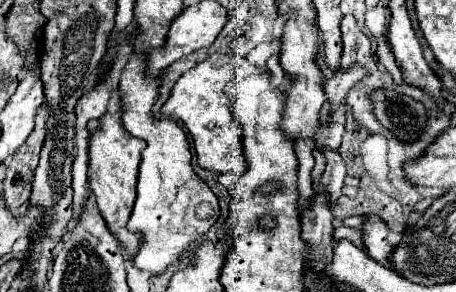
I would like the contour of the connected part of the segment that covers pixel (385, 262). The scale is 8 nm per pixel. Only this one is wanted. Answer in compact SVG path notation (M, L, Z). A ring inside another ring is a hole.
M366 216L364 224L362 224L362 242L366 246L366 252L368 254L374 254L374 260L380 262L382 266L390 266L390 252L392 252L392 246L388 244L388 228L386 224L378 218L378 216Z

